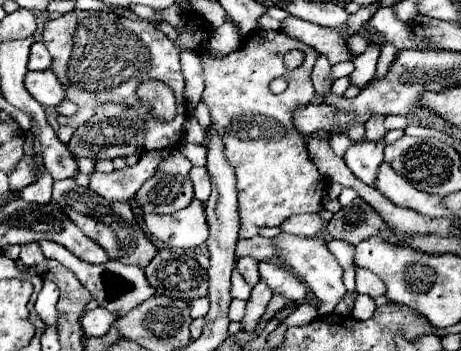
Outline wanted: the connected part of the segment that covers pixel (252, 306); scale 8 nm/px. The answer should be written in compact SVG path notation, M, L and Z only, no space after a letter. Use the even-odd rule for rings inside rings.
M260 280L254 288L252 288L252 296L250 300L246 302L246 314L240 322L241 327L244 331L254 332L256 326L260 324L260 318L262 314L266 312L266 306L272 298L272 290L268 290L268 286Z

